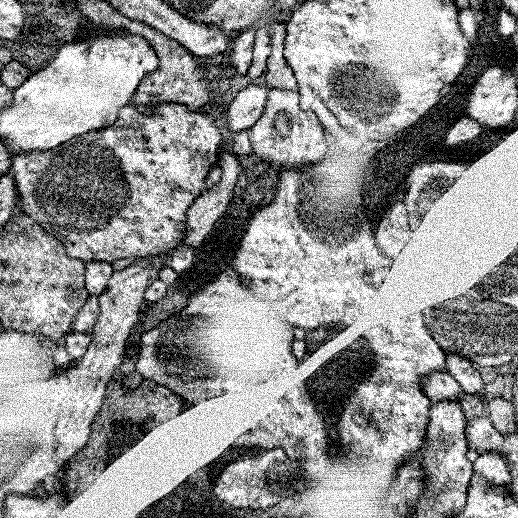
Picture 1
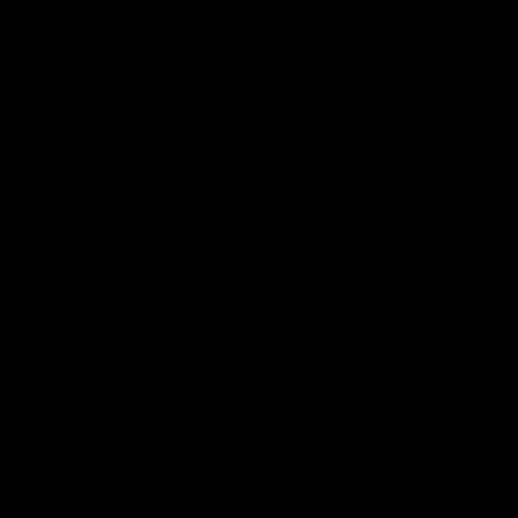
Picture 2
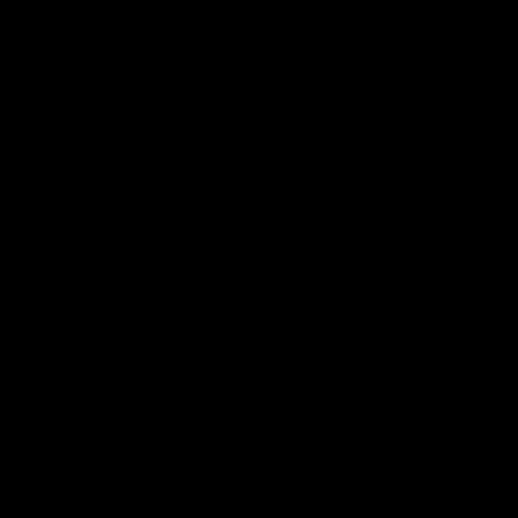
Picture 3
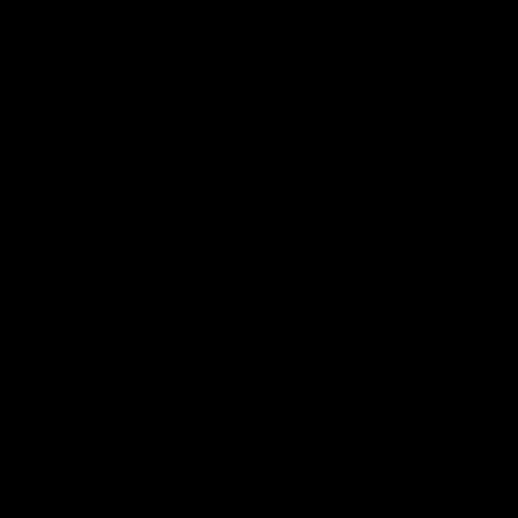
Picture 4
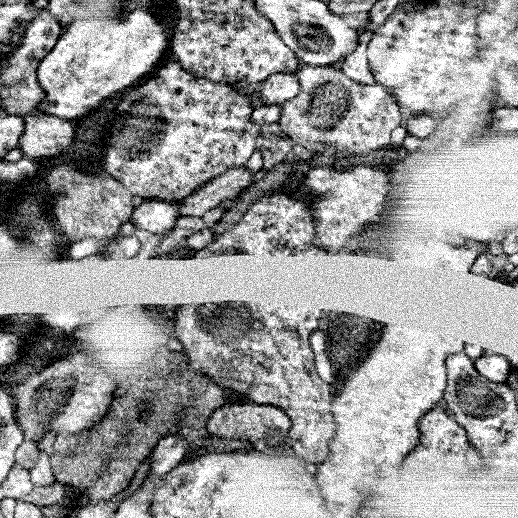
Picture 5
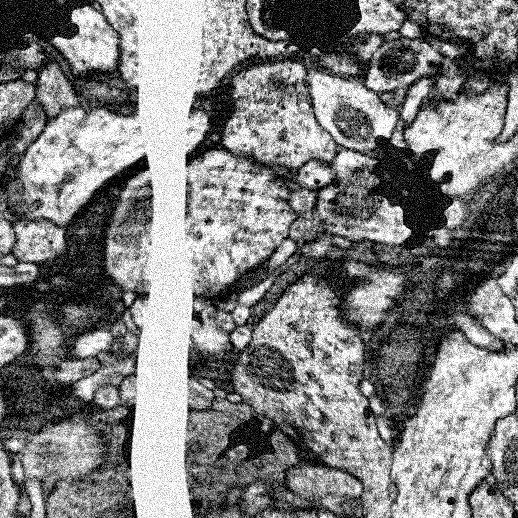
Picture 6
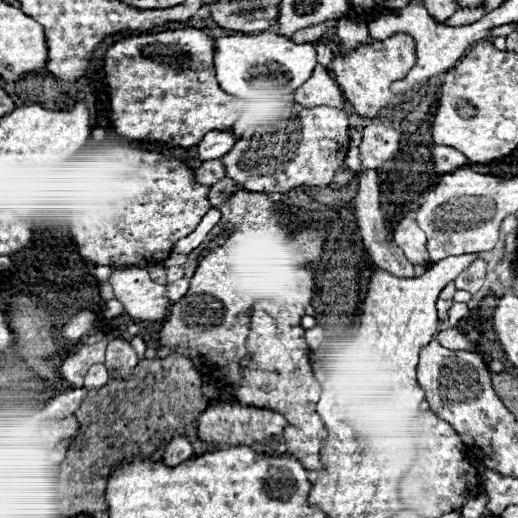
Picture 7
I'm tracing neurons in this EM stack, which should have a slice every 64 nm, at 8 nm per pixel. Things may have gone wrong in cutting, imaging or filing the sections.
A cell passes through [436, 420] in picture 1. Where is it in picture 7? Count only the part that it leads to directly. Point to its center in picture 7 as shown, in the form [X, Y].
[442, 480]

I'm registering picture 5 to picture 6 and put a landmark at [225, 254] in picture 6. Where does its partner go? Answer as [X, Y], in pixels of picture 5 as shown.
[197, 169]

